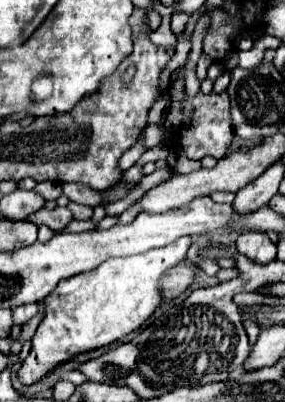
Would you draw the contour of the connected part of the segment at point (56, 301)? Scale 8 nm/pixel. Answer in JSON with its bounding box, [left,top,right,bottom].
[17,236,191,386]

